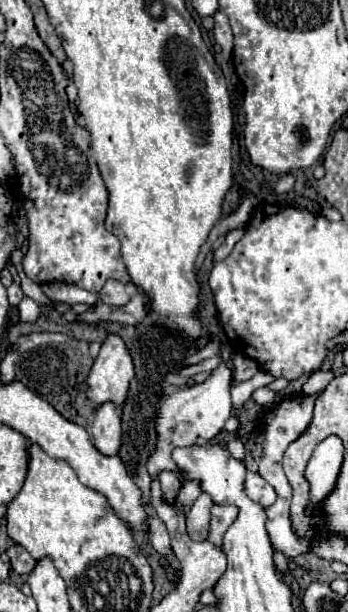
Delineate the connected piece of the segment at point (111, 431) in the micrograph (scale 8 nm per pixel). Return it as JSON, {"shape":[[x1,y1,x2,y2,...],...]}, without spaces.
{"shape":[[103,403,97,413,91,427,93,445,103,455,115,455,121,445,121,407,115,403]]}

